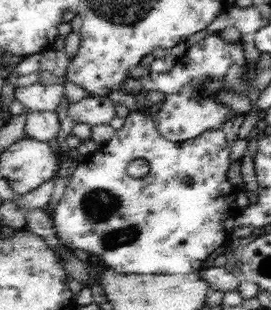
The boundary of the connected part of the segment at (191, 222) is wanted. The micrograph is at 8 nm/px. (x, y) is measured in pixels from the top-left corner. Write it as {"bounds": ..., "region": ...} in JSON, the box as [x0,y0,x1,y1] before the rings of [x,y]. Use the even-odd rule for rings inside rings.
{"bounds":[51,110,243,274],"region":[[[139,110],[130,111],[125,117],[125,122],[121,129],[115,130],[115,134],[112,139],[108,140],[108,143],[98,147],[89,156],[84,156],[82,162],[78,163],[74,173],[70,175],[70,179],[67,181],[67,185],[64,190],[62,199],[54,205],[51,213],[51,224],[54,231],[61,241],[61,245],[69,251],[88,251],[100,259],[108,259],[112,265],[112,269],[124,274],[191,274],[198,272],[202,267],[202,263],[208,259],[209,255],[212,255],[220,245],[225,244],[231,237],[233,231],[234,222],[238,219],[239,215],[243,212],[243,209],[238,207],[237,203],[237,191],[236,186],[226,176],[226,172],[230,169],[232,160],[230,159],[230,148],[233,146],[228,140],[226,140],[226,132],[223,128],[216,128],[205,131],[198,135],[197,138],[188,139],[185,142],[172,142],[156,129],[156,122],[153,121],[154,117],[148,115],[148,113],[141,112]],[[184,179],[191,179],[191,183],[186,184]]]}

